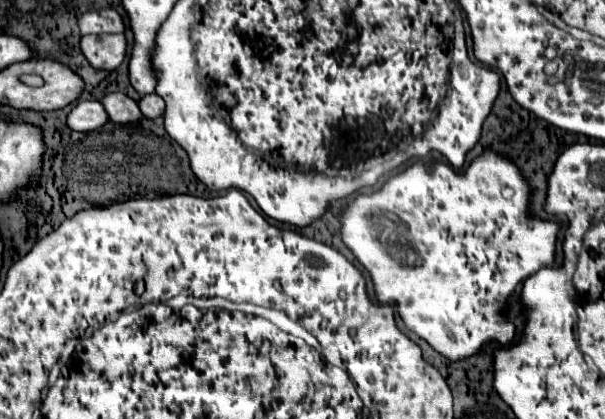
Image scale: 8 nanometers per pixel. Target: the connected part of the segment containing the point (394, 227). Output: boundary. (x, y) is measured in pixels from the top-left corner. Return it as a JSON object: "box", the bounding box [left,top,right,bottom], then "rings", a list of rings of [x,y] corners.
{"box":[341,151,559,361],"rings":[[[485,151],[481,157],[477,157],[471,167],[467,167],[465,171],[455,171],[449,165],[443,163],[431,163],[431,167],[427,169],[425,161],[415,163],[413,167],[409,167],[407,171],[389,177],[389,181],[385,183],[385,187],[377,193],[363,195],[359,199],[355,199],[353,203],[349,203],[347,211],[341,215],[341,237],[343,243],[355,253],[355,257],[361,261],[361,265],[369,271],[373,283],[375,283],[375,293],[377,299],[381,303],[395,303],[397,311],[401,315],[401,319],[405,321],[405,325],[417,333],[421,339],[425,339],[435,351],[439,351],[441,355],[445,355],[451,361],[459,361],[459,359],[467,359],[475,353],[481,351],[481,347],[495,339],[499,343],[509,343],[515,337],[515,327],[511,323],[511,319],[503,317],[503,309],[507,305],[507,297],[533,273],[537,273],[541,267],[547,267],[553,263],[555,259],[555,239],[557,239],[557,231],[559,225],[551,223],[551,221],[537,221],[533,217],[529,217],[527,213],[527,205],[529,205],[529,183],[521,177],[521,171],[515,167],[515,163],[511,163],[509,159],[493,153],[493,151]]]}

